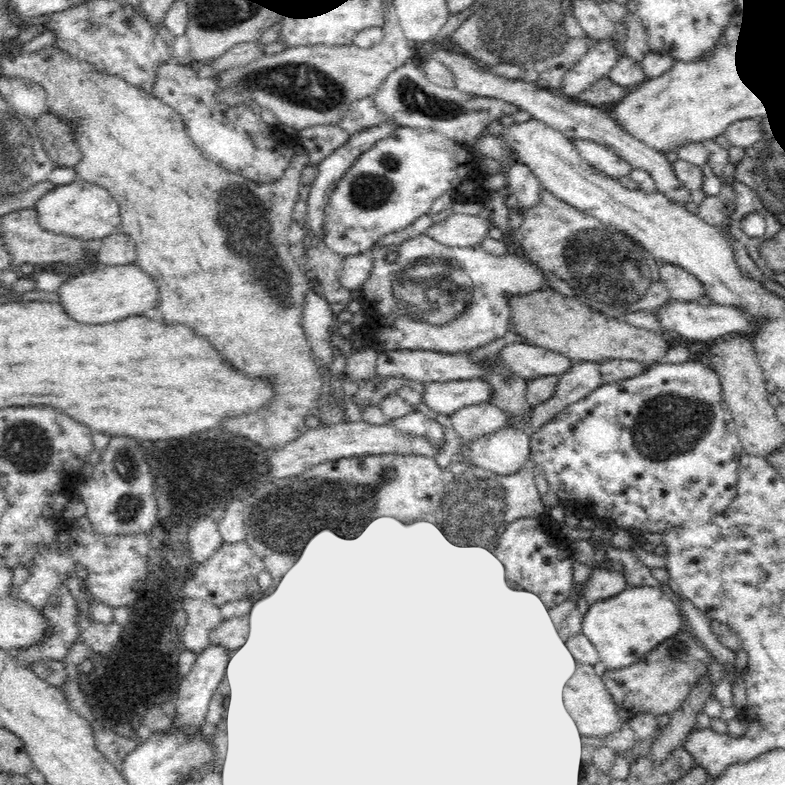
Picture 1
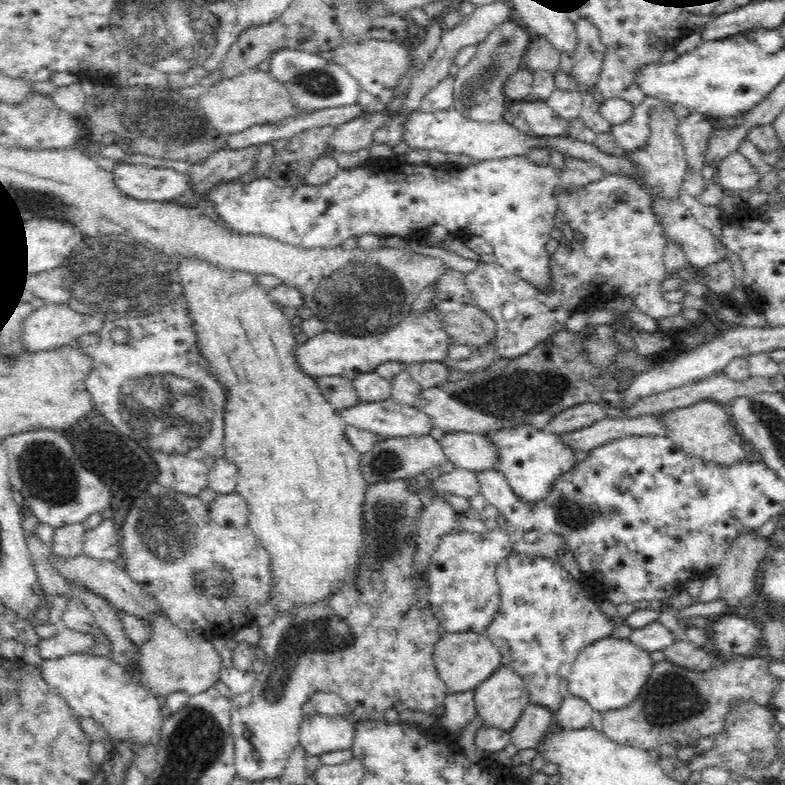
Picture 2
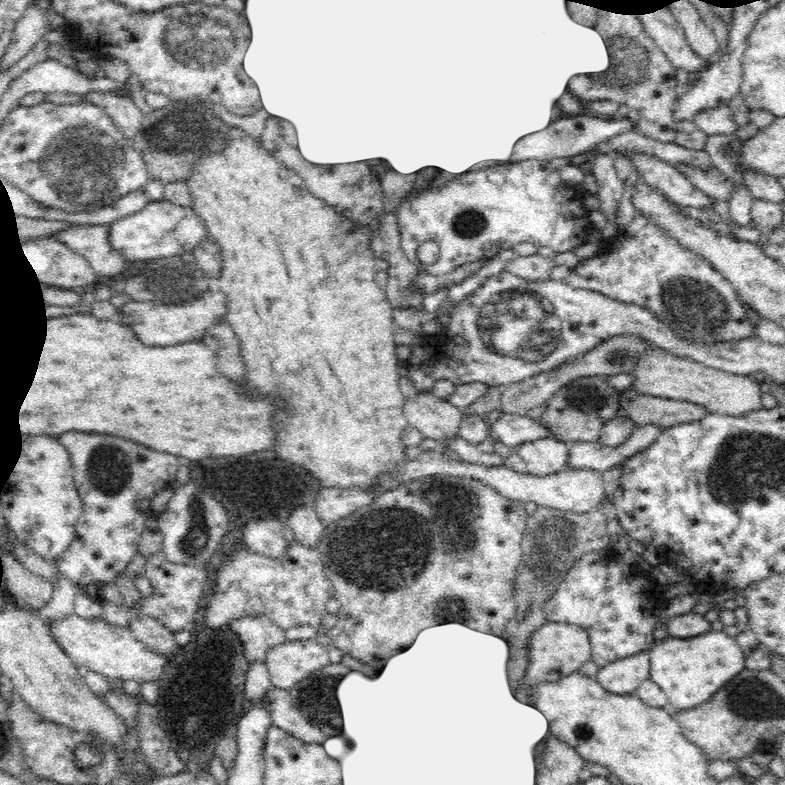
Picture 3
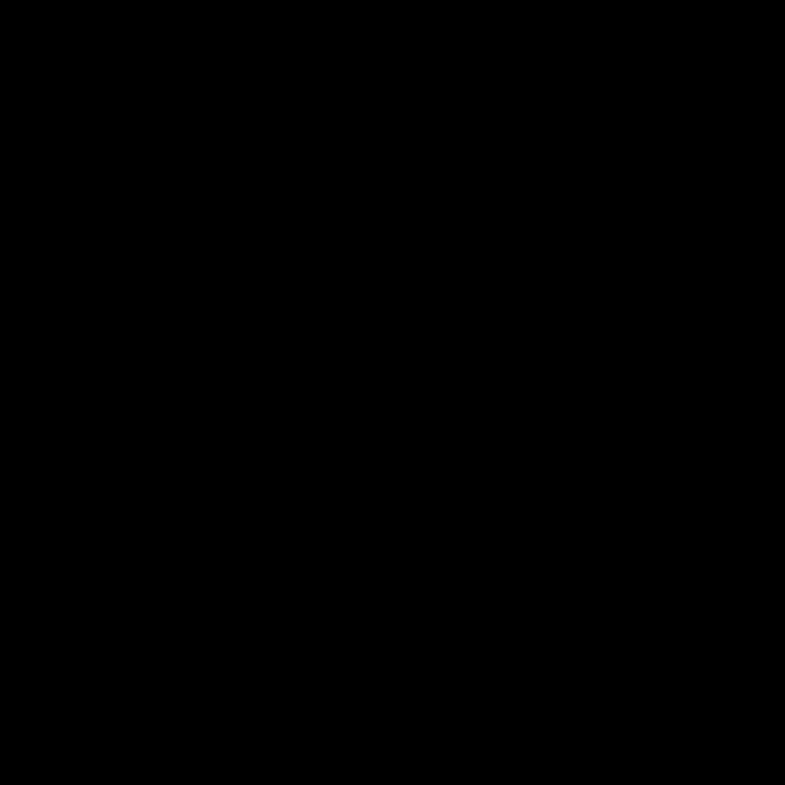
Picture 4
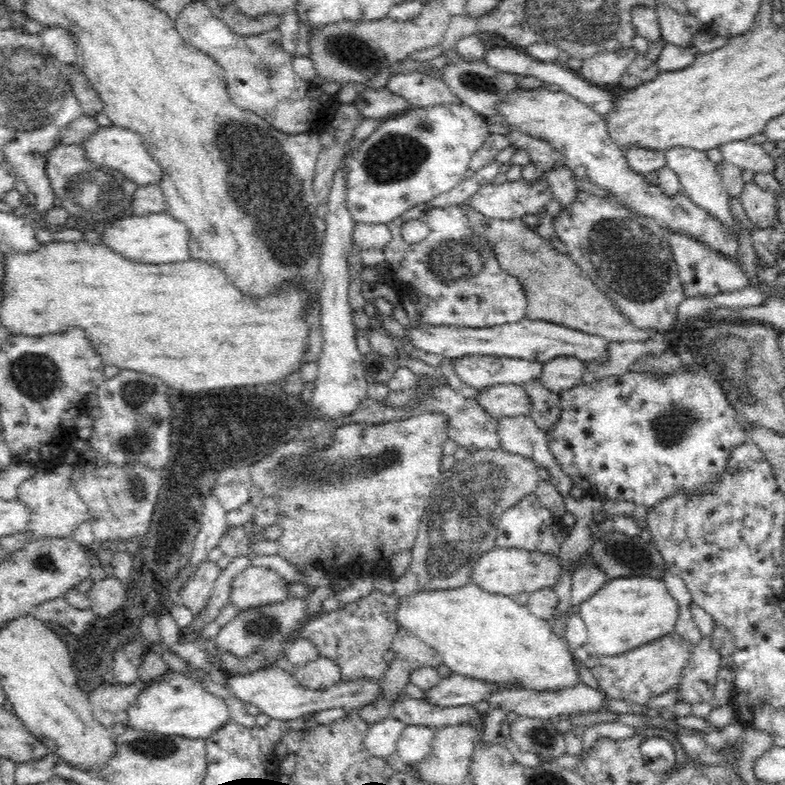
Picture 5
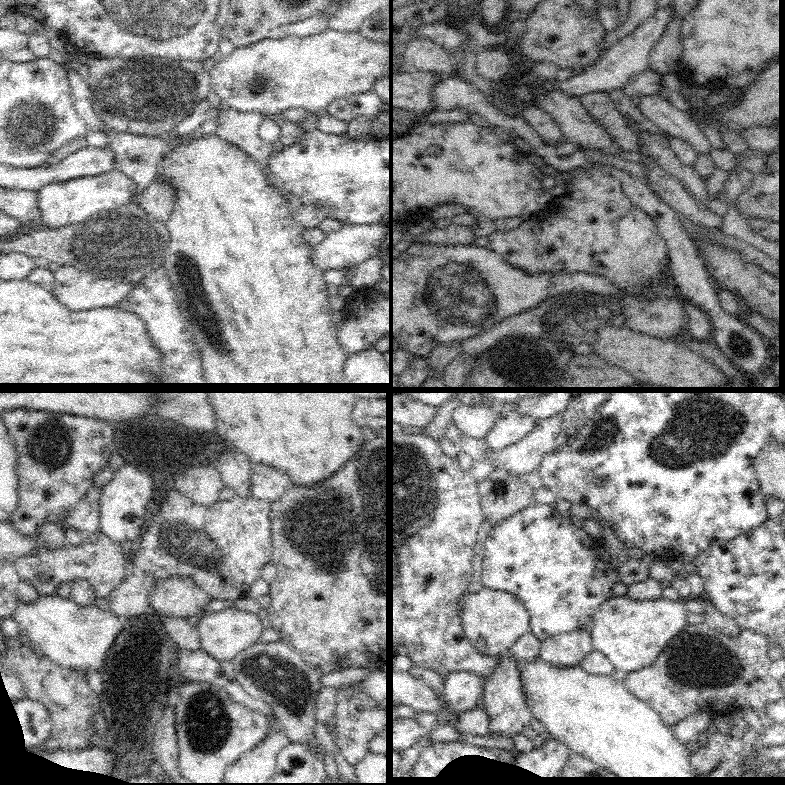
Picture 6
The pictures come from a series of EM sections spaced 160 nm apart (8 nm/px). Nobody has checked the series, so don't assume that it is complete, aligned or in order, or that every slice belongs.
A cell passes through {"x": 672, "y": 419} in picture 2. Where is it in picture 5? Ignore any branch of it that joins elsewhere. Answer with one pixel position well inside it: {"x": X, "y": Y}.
{"x": 558, "y": 291}

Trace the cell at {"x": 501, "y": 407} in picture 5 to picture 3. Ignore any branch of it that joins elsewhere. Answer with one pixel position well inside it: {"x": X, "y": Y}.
{"x": 543, "y": 458}

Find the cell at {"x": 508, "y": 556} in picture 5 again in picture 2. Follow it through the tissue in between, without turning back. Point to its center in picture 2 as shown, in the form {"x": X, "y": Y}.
{"x": 463, "y": 661}

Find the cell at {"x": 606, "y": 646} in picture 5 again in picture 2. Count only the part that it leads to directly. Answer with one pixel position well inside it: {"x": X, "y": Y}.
{"x": 611, "y": 674}

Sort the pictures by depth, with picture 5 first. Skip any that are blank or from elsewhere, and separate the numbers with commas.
5, 1, 3, 6, 2

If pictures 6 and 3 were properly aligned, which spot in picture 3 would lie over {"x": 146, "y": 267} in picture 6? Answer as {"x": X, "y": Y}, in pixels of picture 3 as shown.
{"x": 200, "y": 308}

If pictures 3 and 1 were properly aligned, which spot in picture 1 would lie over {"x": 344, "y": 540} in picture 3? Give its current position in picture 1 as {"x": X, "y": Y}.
{"x": 266, "y": 515}

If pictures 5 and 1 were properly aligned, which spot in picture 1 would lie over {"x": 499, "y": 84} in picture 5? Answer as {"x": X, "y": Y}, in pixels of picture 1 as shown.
{"x": 467, "y": 108}

